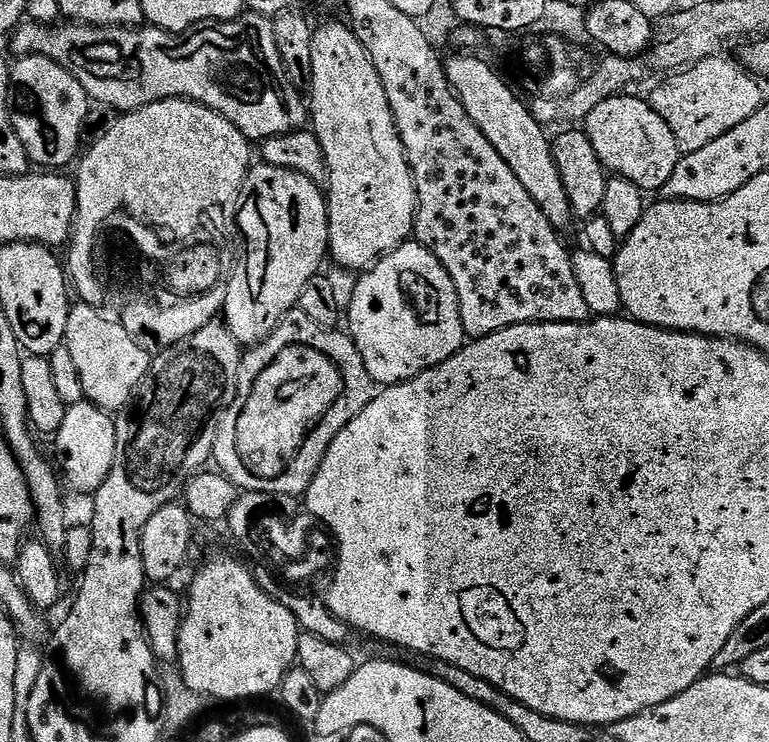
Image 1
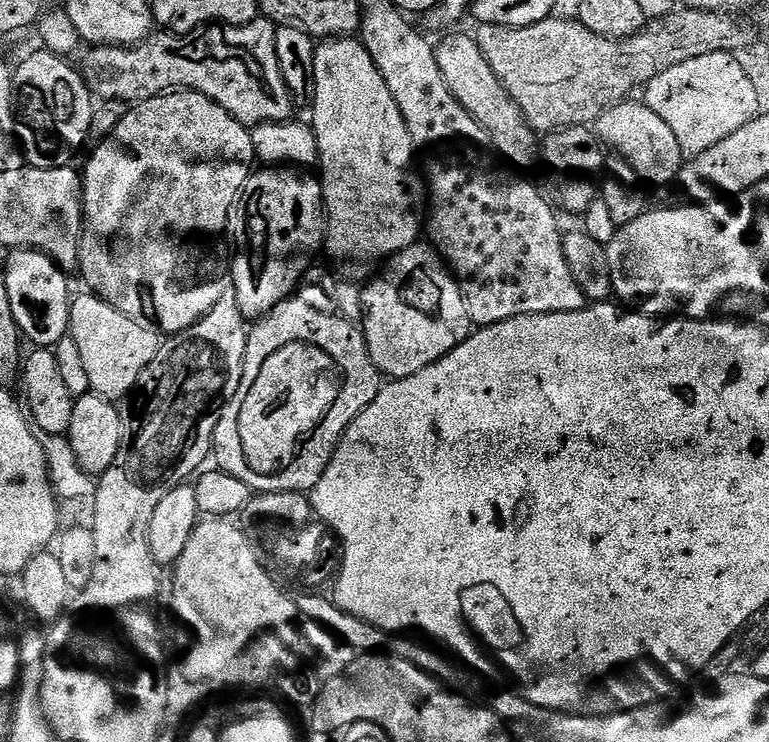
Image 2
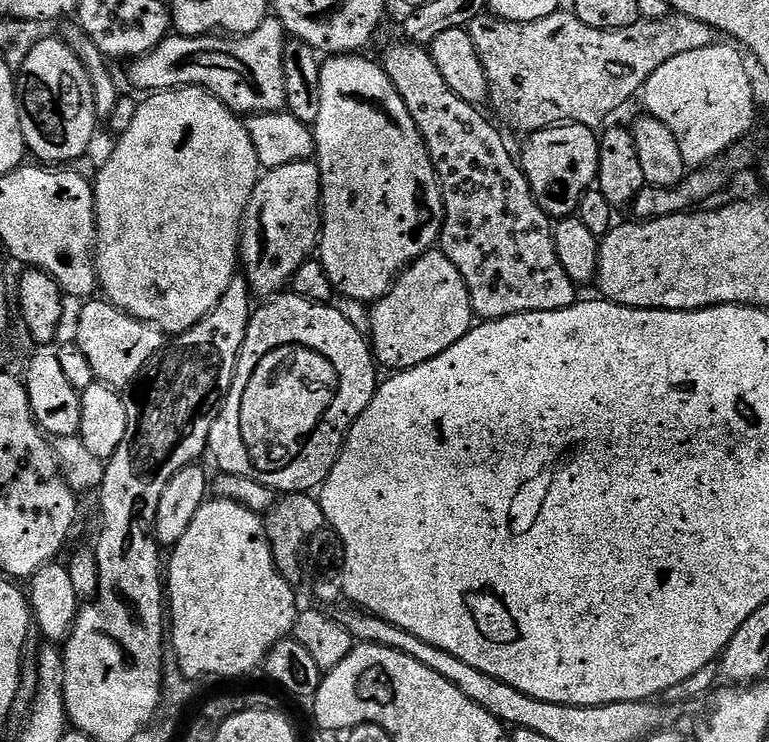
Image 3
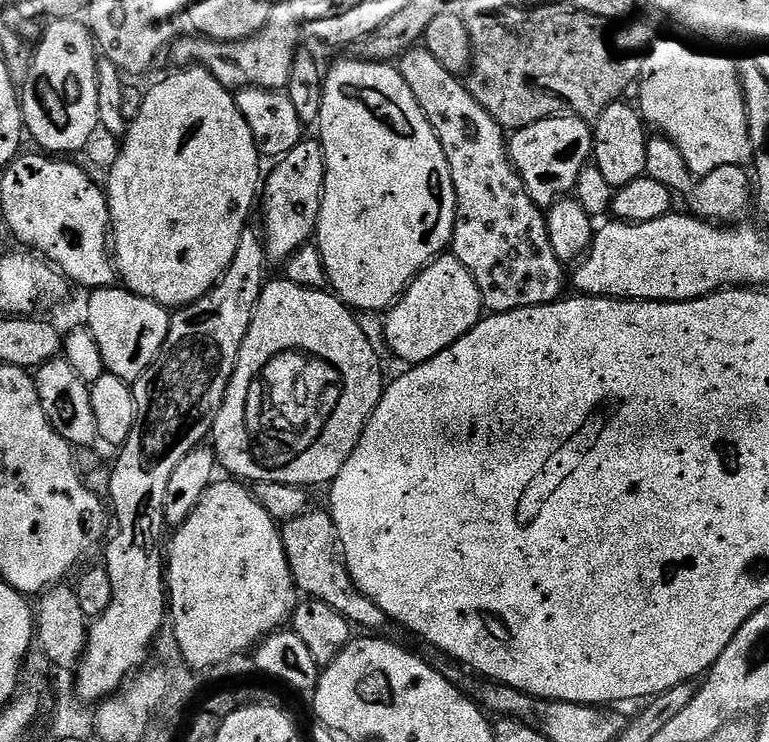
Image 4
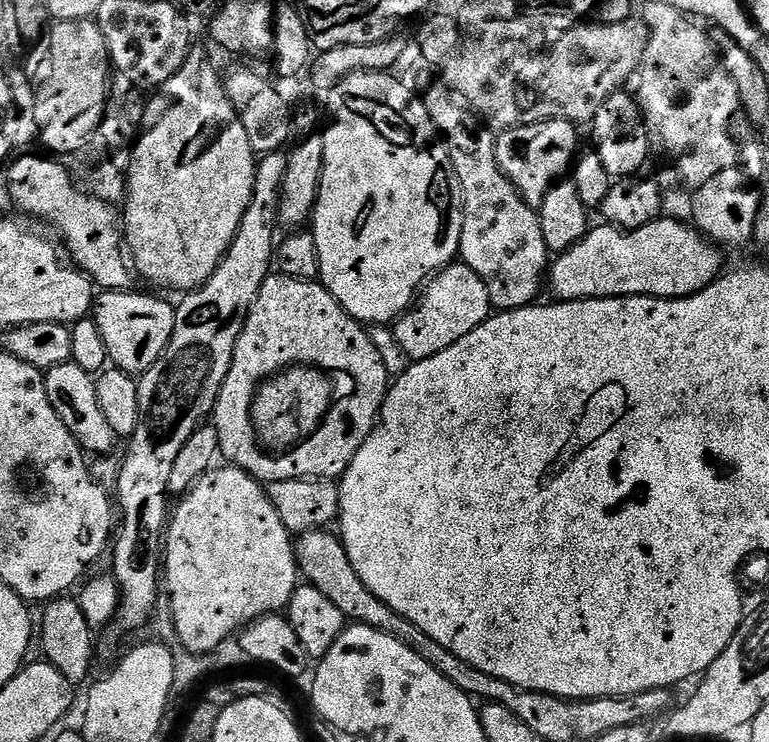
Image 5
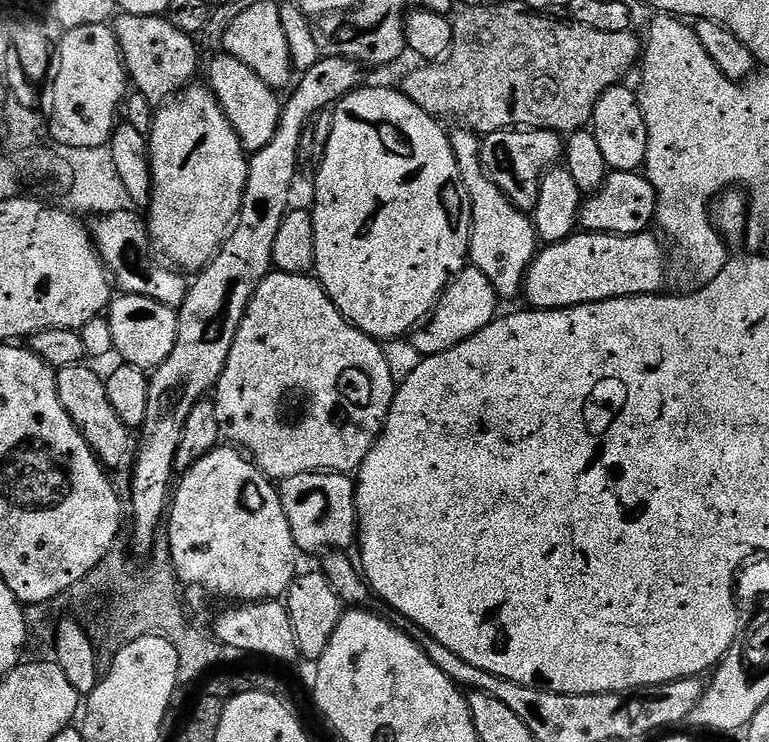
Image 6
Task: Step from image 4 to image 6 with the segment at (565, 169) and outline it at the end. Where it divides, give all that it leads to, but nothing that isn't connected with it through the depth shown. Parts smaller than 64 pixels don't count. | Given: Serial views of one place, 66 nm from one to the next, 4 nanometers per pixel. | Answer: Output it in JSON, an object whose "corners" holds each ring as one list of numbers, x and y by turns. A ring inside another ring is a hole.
{"corners":[[529,128,527,130,509,130,492,132,483,137,480,145,480,157,484,173,510,198,510,202,519,212,535,213,538,206,540,183,544,173,557,167,564,155,564,140,561,133,551,132,548,128]]}

